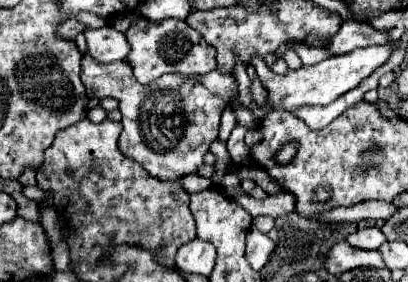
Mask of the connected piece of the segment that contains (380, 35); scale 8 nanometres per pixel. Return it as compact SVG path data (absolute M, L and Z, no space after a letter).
M345 20L335 36L331 36L329 44L325 50L331 56L341 56L347 52L353 52L357 48L373 46L373 44L385 44L389 42L387 34L381 30L375 30L371 24L365 22L355 22L355 20Z

